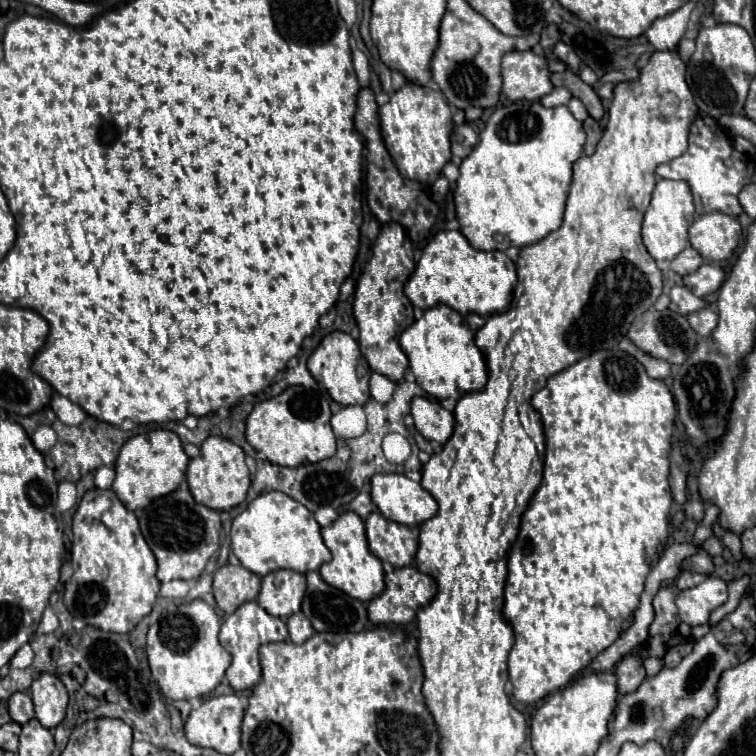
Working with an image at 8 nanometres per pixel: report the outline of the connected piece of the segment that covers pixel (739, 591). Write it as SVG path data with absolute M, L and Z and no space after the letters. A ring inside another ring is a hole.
M742 576L742 578L736 578L736 580L728 582L728 600L726 600L726 604L722 604L720 608L716 608L712 612L710 626L716 626L726 614L730 614L738 606L738 602L744 596L744 592L746 592L748 586L750 586L750 578L748 576Z

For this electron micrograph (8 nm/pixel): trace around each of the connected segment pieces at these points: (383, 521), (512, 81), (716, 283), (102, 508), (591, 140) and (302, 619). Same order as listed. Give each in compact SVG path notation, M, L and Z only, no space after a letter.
M372 512L366 518L366 536L370 552L382 562L396 568L412 564L418 550L418 530L392 522L380 512Z
M532 50L508 52L502 58L502 92L510 100L540 100L552 92L548 60Z
M706 262L700 266L700 270L696 270L694 274L684 276L684 284L700 298L716 292L720 288L720 284L724 282L724 270L718 264Z
M88 490L74 514L74 548L72 548L72 568L74 574L66 582L64 604L74 618L84 620L88 626L100 628L104 632L126 634L136 628L136 624L152 612L156 602L160 582L156 578L156 558L140 534L136 516L126 510L126 506L116 498L112 490Z
M586 118L586 120L584 120L584 130L586 130L586 136L588 136L586 146L584 146L584 152L586 152L588 156L592 156L592 152L594 152L596 144L598 144L598 140L600 140L600 136L602 136L602 128L600 128L600 124L598 124L594 118Z
M302 612L292 614L292 616L286 620L286 624L288 624L290 640L292 640L294 644L304 644L308 638L312 638L312 636L316 634L314 628L312 628L312 624L310 624L310 620L308 620Z

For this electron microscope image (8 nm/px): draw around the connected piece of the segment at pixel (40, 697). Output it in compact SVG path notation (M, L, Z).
M40 674L30 686L30 696L36 706L36 718L44 728L54 728L64 720L68 692L54 674Z

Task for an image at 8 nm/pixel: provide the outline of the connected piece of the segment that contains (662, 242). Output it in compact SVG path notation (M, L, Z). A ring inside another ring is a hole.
M658 180L652 202L644 214L642 240L654 260L672 260L688 246L688 228L694 222L694 200L684 180Z

